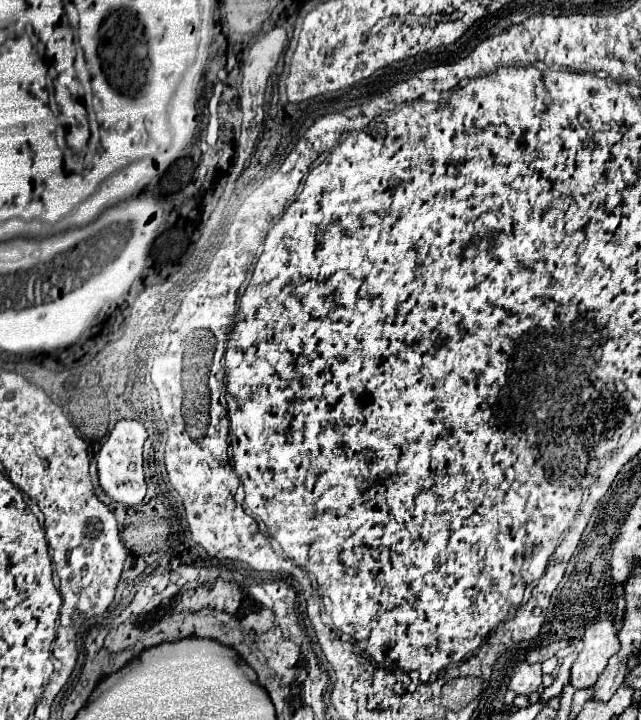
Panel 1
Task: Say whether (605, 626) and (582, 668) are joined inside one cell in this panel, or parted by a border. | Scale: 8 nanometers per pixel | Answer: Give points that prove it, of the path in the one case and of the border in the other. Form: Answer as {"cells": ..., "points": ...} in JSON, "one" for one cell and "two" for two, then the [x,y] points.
{"cells":"one","points":[[586,667]]}

